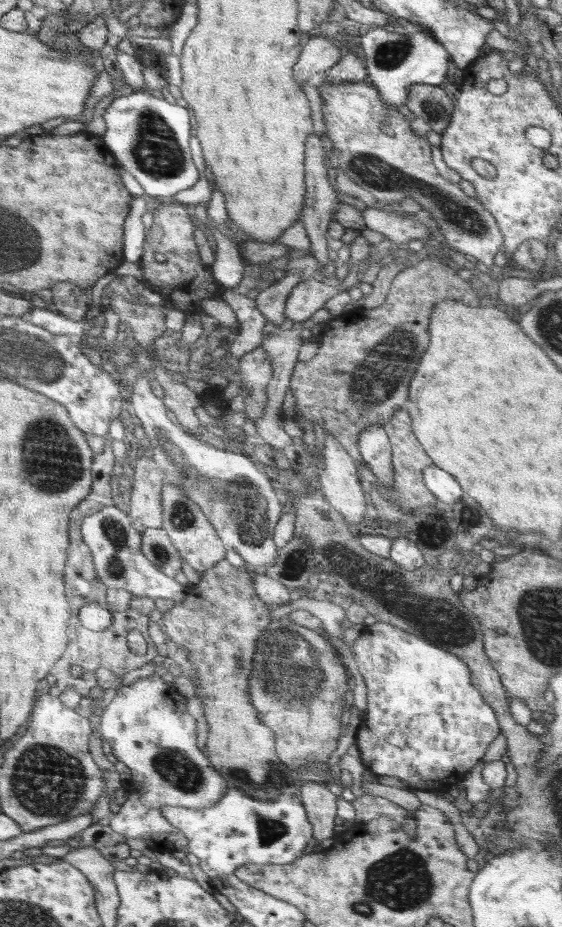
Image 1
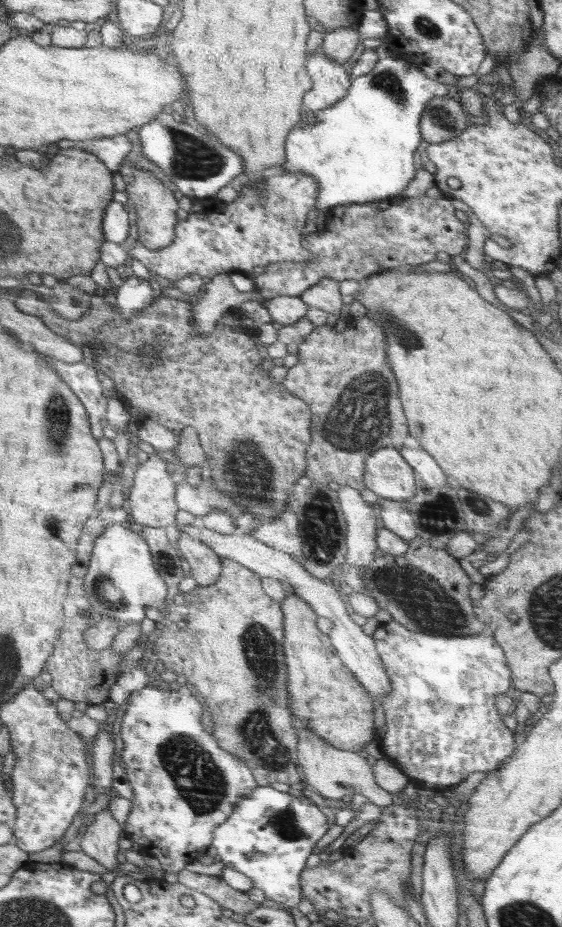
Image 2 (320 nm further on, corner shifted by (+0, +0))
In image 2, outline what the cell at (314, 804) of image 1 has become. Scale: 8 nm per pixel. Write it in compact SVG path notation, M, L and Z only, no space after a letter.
M300 729L297 733L297 764L302 766L308 788L318 790L325 799L329 798L330 800L338 800L348 796L348 794L362 795L369 798L381 809L390 806L399 798L381 788L374 781L372 767L362 753L336 750L334 746L322 742L322 739L310 729Z

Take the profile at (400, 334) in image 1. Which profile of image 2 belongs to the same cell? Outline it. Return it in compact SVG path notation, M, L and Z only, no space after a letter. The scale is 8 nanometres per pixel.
M366 315L359 320L348 320L342 333L335 333L334 326L327 324L315 327L299 344L298 363L289 368L281 383L290 394L306 402L311 410L311 443L307 447L305 471L305 476L310 481L319 485L333 482L340 487L362 491L366 489L366 458L382 447L400 448L408 438L406 417L402 414L402 406L398 400L398 386L386 362L384 338L385 331L382 330L381 323Z

